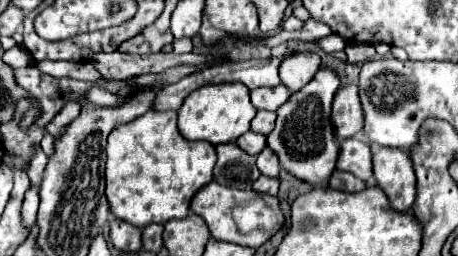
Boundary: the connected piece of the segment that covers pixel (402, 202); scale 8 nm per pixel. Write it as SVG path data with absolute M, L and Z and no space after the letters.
M379 149L373 155L377 187L387 195L397 213L407 213L415 203L415 171L411 157L399 149Z

